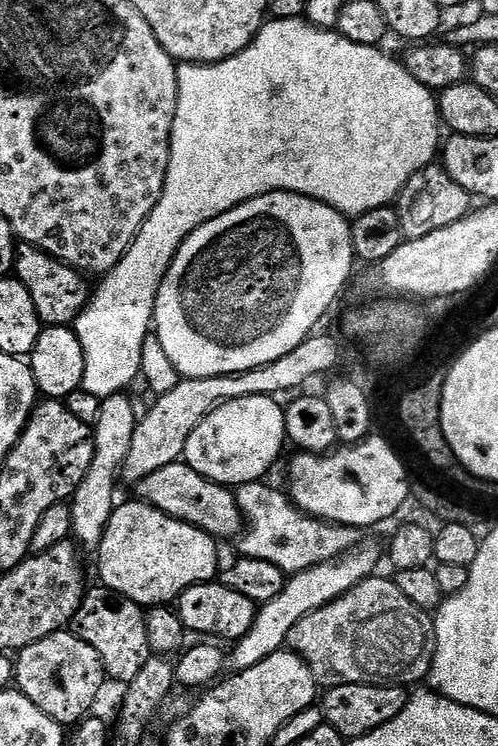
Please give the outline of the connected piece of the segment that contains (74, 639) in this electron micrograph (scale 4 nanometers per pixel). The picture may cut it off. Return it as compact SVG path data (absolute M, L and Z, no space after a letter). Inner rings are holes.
M72 630L55 632L30 646L20 649L14 663L15 687L34 706L38 706L39 710L44 711L46 715L63 726L69 726L69 724L76 726L93 711L91 708L95 706L96 699L99 698L100 691L104 688L104 680L106 681L104 664L98 658L98 650L94 650L94 646L82 642L82 638L78 638L75 631Z

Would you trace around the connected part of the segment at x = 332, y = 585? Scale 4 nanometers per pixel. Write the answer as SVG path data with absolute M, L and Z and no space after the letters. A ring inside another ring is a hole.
M366 544L338 560L331 560L305 572L295 573L285 583L282 594L278 594L278 598L274 598L257 611L254 626L250 626L250 630L241 640L235 641L233 648L236 649L233 650L232 656L230 652L231 667L233 664L233 669L241 672L250 666L258 666L258 662L270 658L270 654L281 651L287 645L289 634L294 630L294 626L298 626L298 622L302 622L302 618L306 618L306 614L334 602L342 594L346 594L351 588L373 575L377 571L376 563L379 562L380 556L382 560L382 552L374 545Z

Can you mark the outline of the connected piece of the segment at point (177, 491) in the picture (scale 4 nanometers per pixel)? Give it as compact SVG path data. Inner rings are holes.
M175 462L154 470L143 480L139 481L139 499L172 516L175 520L185 520L196 528L201 528L213 538L221 541L239 537L242 532L242 517L240 507L236 505L236 494L231 487L215 484L198 474L187 463ZM221 536L221 537L220 537Z

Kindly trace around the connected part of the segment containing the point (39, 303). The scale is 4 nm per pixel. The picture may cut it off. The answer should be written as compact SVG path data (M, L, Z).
M21 243L19 245L14 265L15 279L26 286L30 298L34 302L34 310L38 314L41 325L68 326L84 311L89 299L90 288L84 285L85 277L72 265L63 260L55 260L39 248Z

